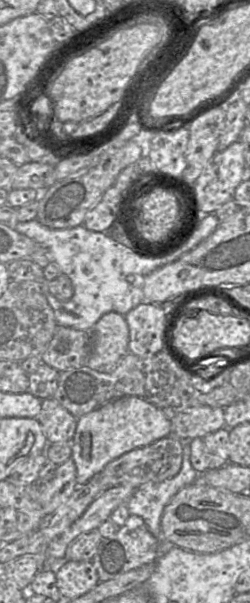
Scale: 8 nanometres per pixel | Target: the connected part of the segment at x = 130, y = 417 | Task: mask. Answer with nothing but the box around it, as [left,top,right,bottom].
[70,396,172,484]

